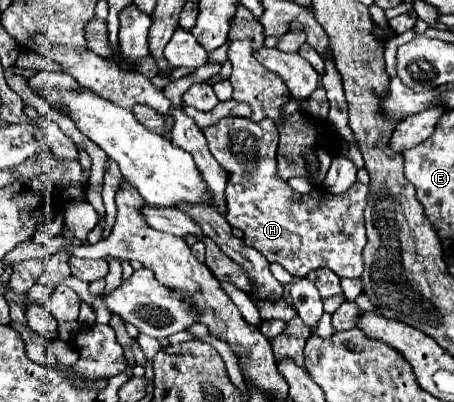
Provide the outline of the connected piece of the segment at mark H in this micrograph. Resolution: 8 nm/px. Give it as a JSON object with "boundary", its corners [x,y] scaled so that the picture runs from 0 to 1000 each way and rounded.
{"boundary":[[[491,294],[474,313],[447,323],[465,383],[500,428],[500,552],[513,567],[531,567],[540,577],[540,607],[570,622],[593,652],[619,657],[645,687],[676,687],[685,672],[725,667],[742,687],[756,692],[791,692],[800,677],[795,627],[808,607],[804,587],[804,542],[800,522],[813,493],[813,463],[782,453],[756,483],[720,483],[716,468],[689,468],[681,483],[654,483],[641,463],[610,438],[610,353],[615,328],[597,294],[579,294],[575,303],[557,303],[548,294]]]}

